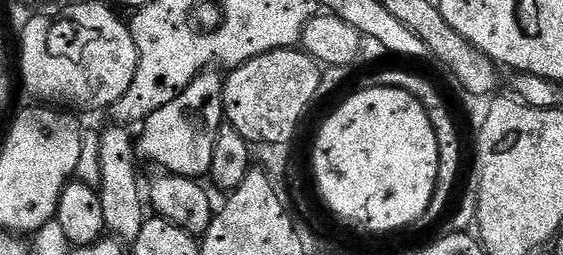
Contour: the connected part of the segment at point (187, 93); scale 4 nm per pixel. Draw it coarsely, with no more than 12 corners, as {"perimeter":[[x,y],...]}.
{"perimeter":[[203,72],[142,121],[140,157],[203,178],[225,126],[223,81]]}

